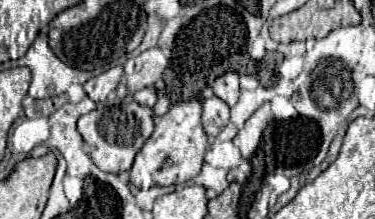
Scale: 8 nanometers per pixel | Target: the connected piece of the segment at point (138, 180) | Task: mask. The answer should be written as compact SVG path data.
M189 99L171 105L163 117L155 117L155 131L137 153L135 163L129 171L129 181L135 187L141 189L153 185L181 185L199 175L209 145L205 129L201 125L201 111L203 103Z

